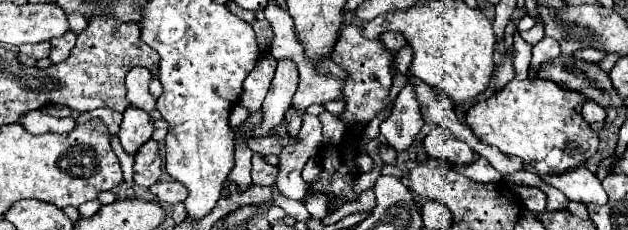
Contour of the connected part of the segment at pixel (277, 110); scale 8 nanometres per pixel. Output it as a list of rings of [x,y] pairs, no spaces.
[[[287,58],[279,60],[275,76],[271,80],[269,94],[267,94],[263,106],[261,106],[263,114],[265,114],[263,122],[253,128],[255,138],[267,136],[273,130],[273,126],[283,122],[285,112],[291,106],[291,98],[297,90],[297,82],[299,82],[299,70],[297,70],[295,62],[291,62]]]

